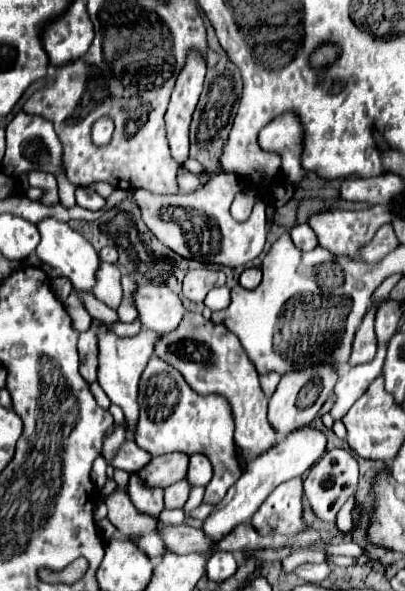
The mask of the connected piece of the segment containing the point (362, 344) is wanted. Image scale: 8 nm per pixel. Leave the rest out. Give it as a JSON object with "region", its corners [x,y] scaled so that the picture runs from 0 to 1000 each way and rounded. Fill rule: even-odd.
{"region":[[[919,513],[914,523],[904,526],[879,570],[874,570],[874,584],[869,584],[869,601],[864,601],[864,618],[889,618],[889,614],[909,614],[923,607],[928,597],[928,563],[923,563],[923,536],[928,526],[943,513]]]}

